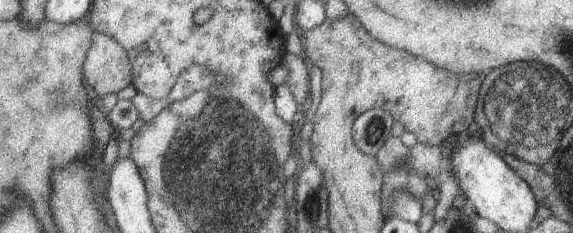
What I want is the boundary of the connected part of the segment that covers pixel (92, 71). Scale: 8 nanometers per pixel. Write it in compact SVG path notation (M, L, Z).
M94 31L92 46L88 50L83 64L84 80L90 91L97 98L105 94L118 93L132 83L132 62L128 58L127 50L112 36Z

